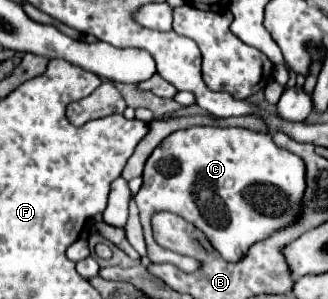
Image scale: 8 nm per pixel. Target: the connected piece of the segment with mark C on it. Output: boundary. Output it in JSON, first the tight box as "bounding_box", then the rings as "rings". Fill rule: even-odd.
{"bounding_box":[134,125,306,273],"rings":[[[204,125],[204,127],[188,127],[188,129],[174,131],[174,133],[172,133],[170,137],[166,137],[166,139],[152,151],[152,155],[148,157],[148,161],[146,161],[146,165],[144,165],[144,173],[142,173],[144,183],[142,183],[140,191],[136,193],[136,197],[134,197],[134,201],[136,201],[136,205],[138,205],[138,211],[140,211],[140,223],[142,223],[142,229],[144,229],[148,259],[152,261],[150,265],[161,265],[154,263],[172,263],[172,265],[176,265],[178,269],[182,269],[184,273],[194,273],[194,271],[198,271],[198,269],[202,267],[196,259],[192,259],[192,257],[178,257],[178,253],[168,251],[168,249],[162,249],[162,247],[152,239],[152,229],[150,229],[150,217],[152,217],[152,213],[156,213],[156,211],[170,211],[170,213],[176,213],[176,215],[184,217],[186,221],[190,221],[192,225],[196,225],[200,231],[206,231],[206,237],[210,239],[212,247],[222,255],[222,259],[226,259],[226,261],[240,261],[240,259],[244,257],[244,253],[246,253],[254,243],[262,241],[262,239],[266,239],[266,237],[270,237],[270,235],[274,235],[274,233],[280,231],[280,229],[286,229],[286,227],[294,225],[294,223],[300,219],[300,215],[302,215],[302,193],[306,191],[306,179],[304,179],[304,175],[306,175],[306,165],[304,165],[304,161],[302,161],[298,155],[294,155],[294,153],[290,153],[290,151],[286,151],[286,149],[280,149],[280,147],[274,143],[274,139],[272,139],[270,133],[262,133],[262,131],[254,131],[254,129],[244,129],[244,127],[208,127],[208,125]]]}

